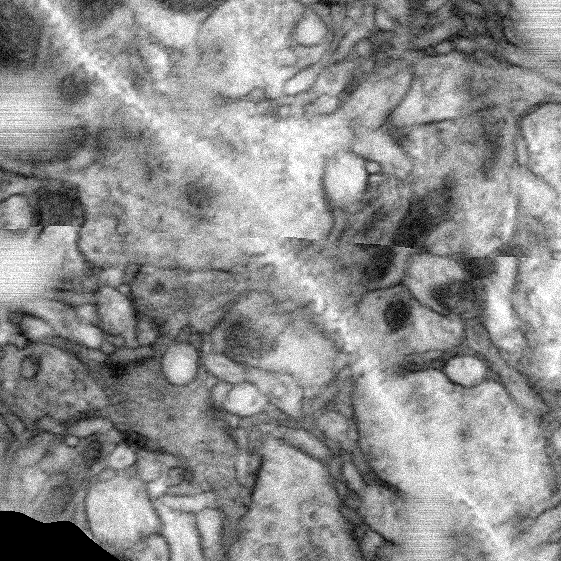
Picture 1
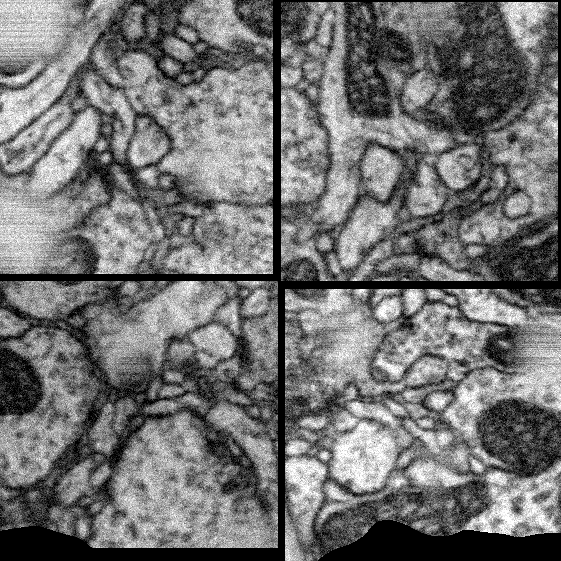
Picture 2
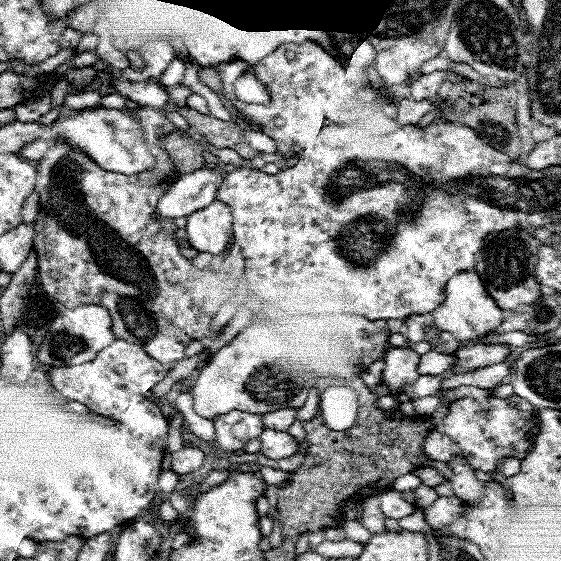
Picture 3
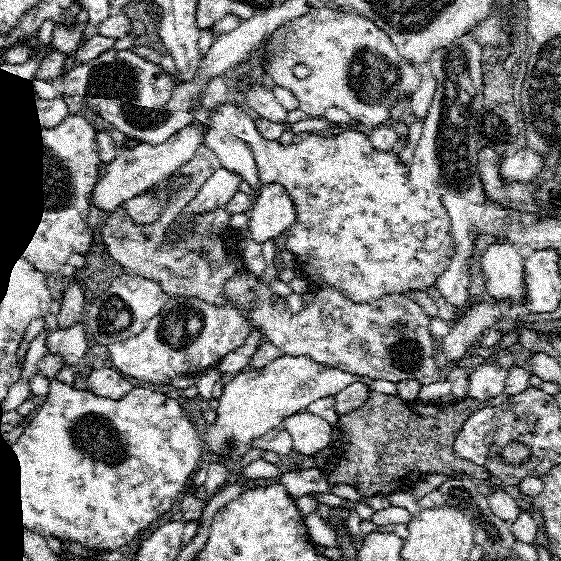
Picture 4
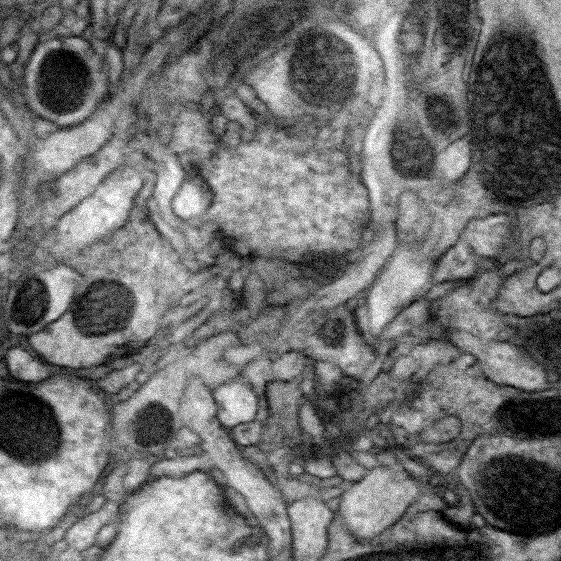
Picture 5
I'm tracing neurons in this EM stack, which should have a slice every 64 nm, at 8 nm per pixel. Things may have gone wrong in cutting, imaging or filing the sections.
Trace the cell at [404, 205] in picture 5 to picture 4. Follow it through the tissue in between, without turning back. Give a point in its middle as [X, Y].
[502, 264]

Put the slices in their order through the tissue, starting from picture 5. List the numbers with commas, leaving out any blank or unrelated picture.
5, 2, 4, 1, 3

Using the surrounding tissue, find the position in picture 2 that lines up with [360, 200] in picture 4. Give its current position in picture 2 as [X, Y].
[232, 117]

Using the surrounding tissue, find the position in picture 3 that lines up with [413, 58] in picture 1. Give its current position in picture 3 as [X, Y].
[144, 112]

